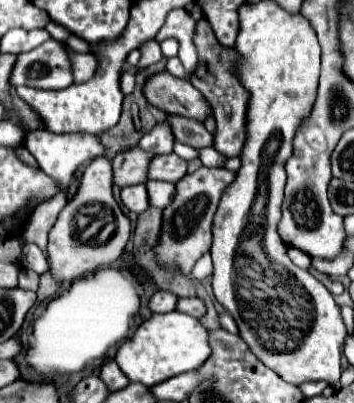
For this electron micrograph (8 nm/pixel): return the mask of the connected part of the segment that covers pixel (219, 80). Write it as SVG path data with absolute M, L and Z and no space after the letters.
M206 19L198 21L194 43L196 43L198 53L200 53L200 65L194 71L194 75L190 77L190 83L204 95L204 99L212 107L212 115L216 119L216 131L214 131L212 147L224 157L238 157L238 153L242 149L242 143L244 143L248 91L232 75L234 53L230 49L224 49L222 45L218 45L218 41L216 41L216 37L214 37Z

